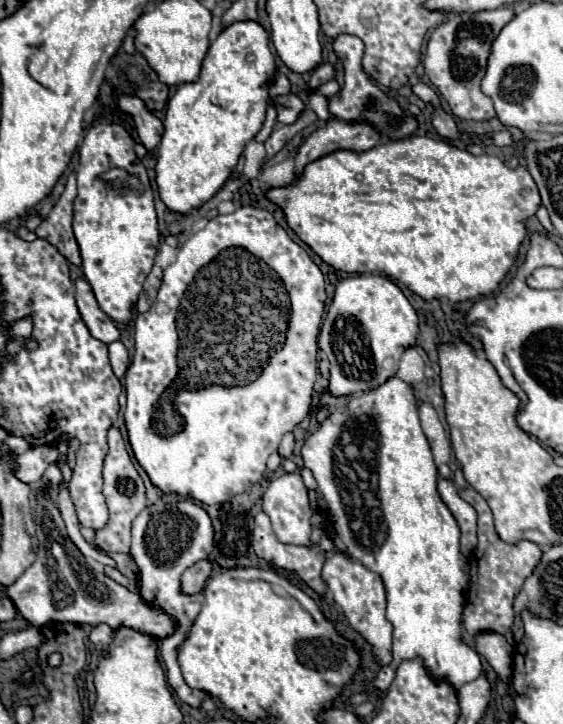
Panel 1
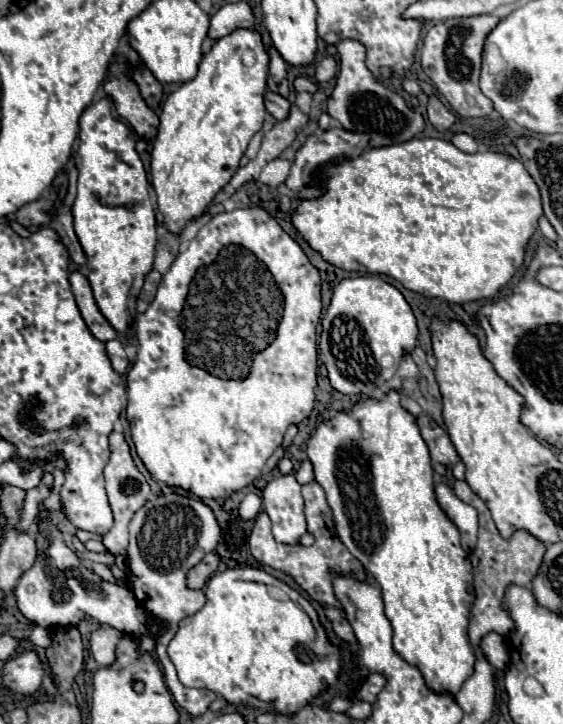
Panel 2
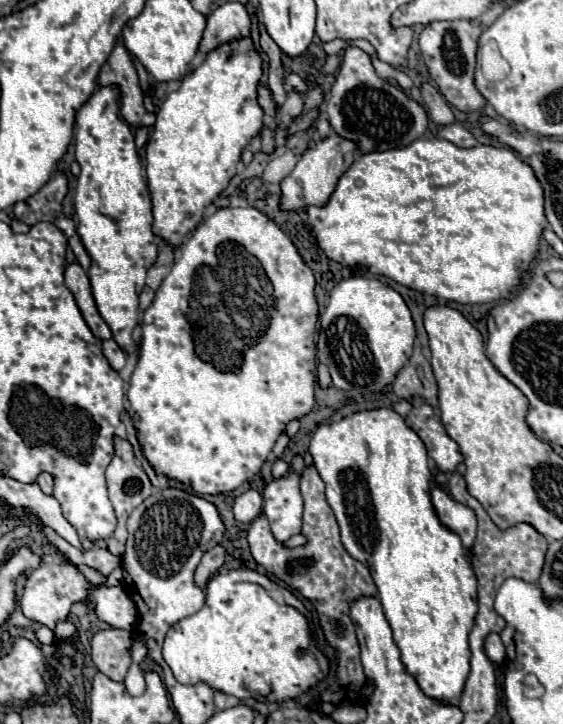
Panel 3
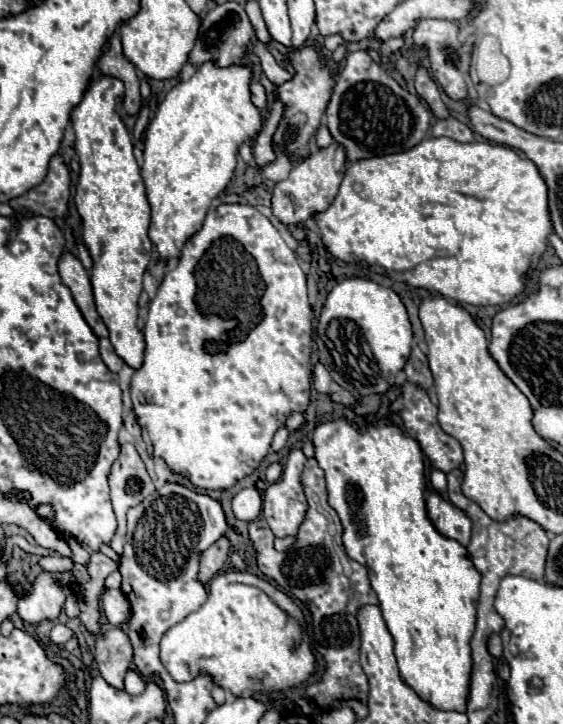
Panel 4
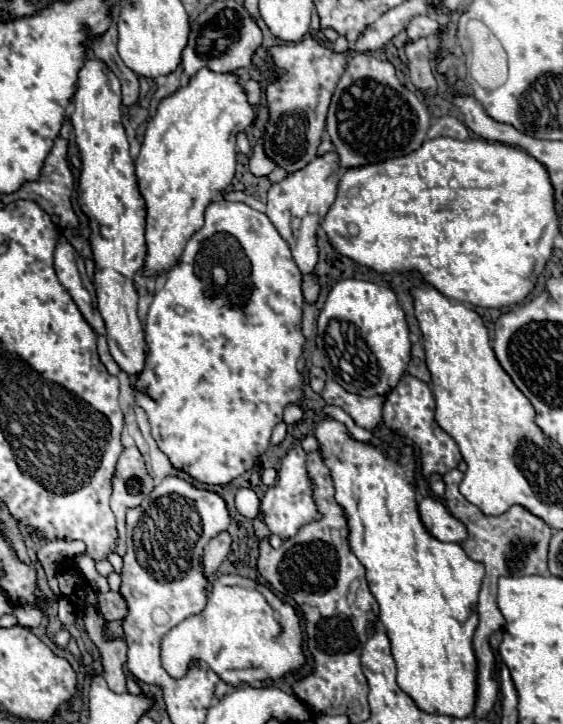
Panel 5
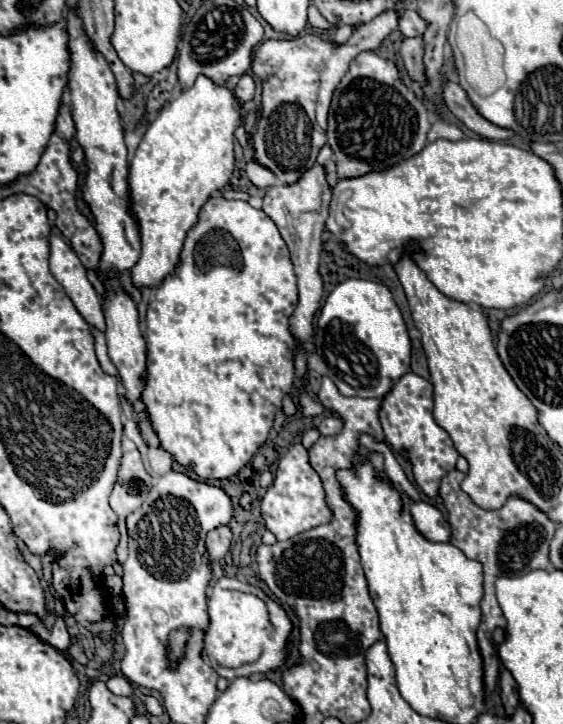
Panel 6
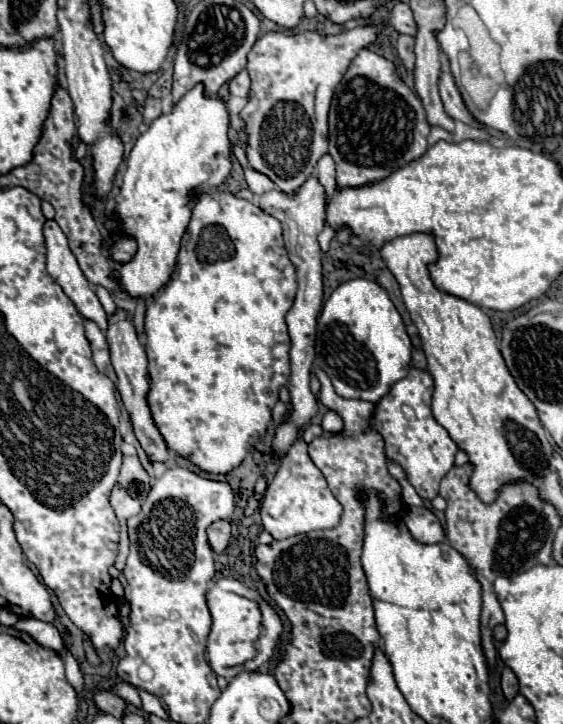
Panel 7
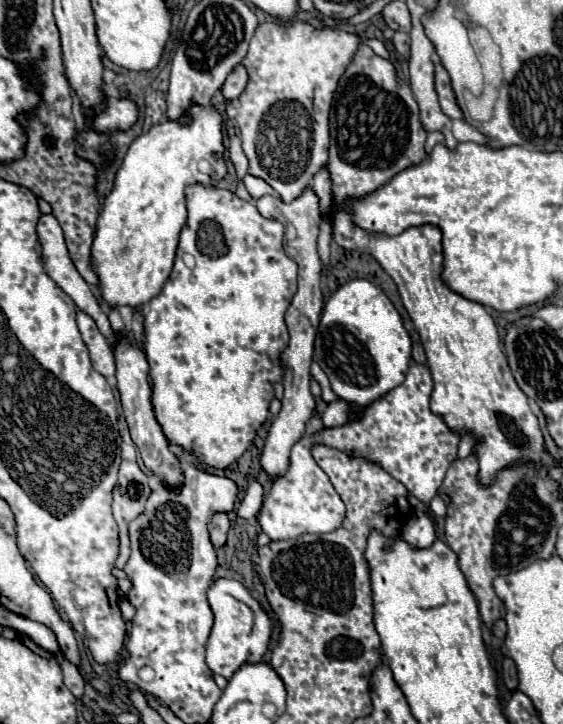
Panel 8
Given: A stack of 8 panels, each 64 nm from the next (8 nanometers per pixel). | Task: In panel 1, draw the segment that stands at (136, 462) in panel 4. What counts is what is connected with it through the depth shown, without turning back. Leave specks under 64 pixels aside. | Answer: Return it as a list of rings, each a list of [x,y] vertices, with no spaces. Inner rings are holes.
[[[116,428],[108,430],[108,446],[110,446],[110,452],[104,462],[104,496],[106,496],[106,504],[110,510],[110,520],[100,532],[96,532],[94,544],[104,548],[106,552],[128,554],[130,552],[130,524],[146,508],[146,488],[126,452],[120,430],[116,430]]]

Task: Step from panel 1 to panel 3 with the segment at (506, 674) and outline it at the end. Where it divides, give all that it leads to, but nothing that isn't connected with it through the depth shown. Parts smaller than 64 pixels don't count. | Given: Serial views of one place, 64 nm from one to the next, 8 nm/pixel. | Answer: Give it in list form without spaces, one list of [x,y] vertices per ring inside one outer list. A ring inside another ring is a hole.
[[[498,634],[488,636],[488,640],[484,642],[484,650],[486,650],[486,656],[496,664],[502,664],[506,660],[506,650],[504,650],[504,644]]]

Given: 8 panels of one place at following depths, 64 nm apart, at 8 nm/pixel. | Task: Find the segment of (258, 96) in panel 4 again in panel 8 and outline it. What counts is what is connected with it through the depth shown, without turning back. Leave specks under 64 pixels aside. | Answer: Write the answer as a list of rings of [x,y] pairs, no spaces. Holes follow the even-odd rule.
[[[238,64],[238,66],[234,66],[234,70],[228,74],[228,78],[226,78],[226,82],[222,84],[220,92],[224,94],[224,98],[232,100],[232,98],[240,96],[240,92],[244,90],[244,84],[246,84],[246,82],[248,82],[246,68],[244,68],[242,64]]]

